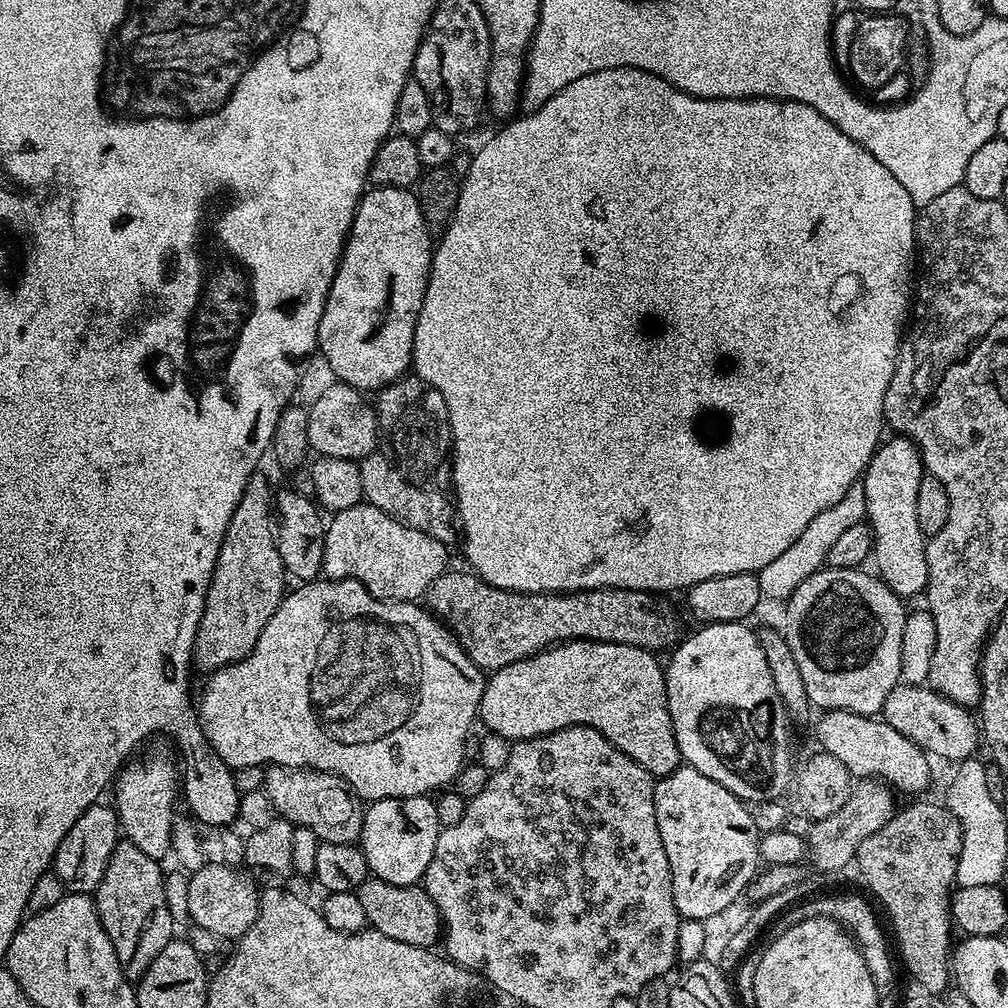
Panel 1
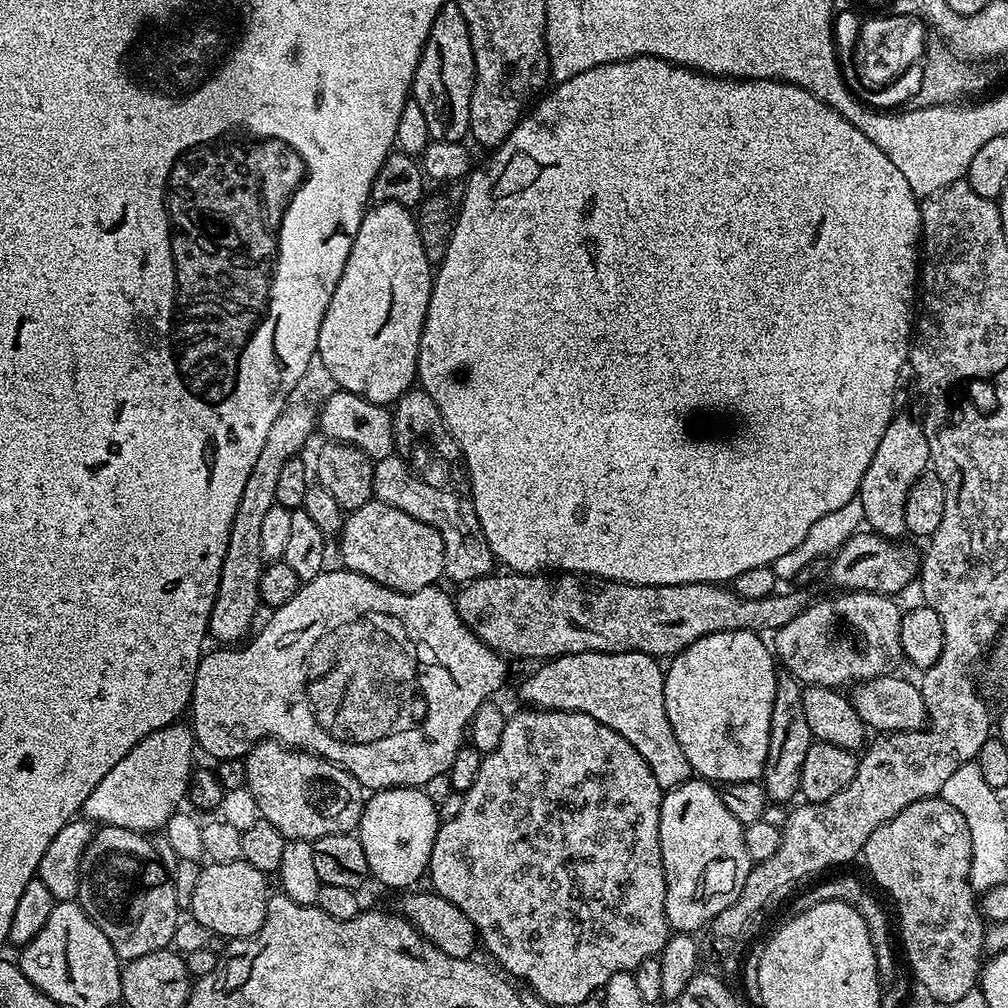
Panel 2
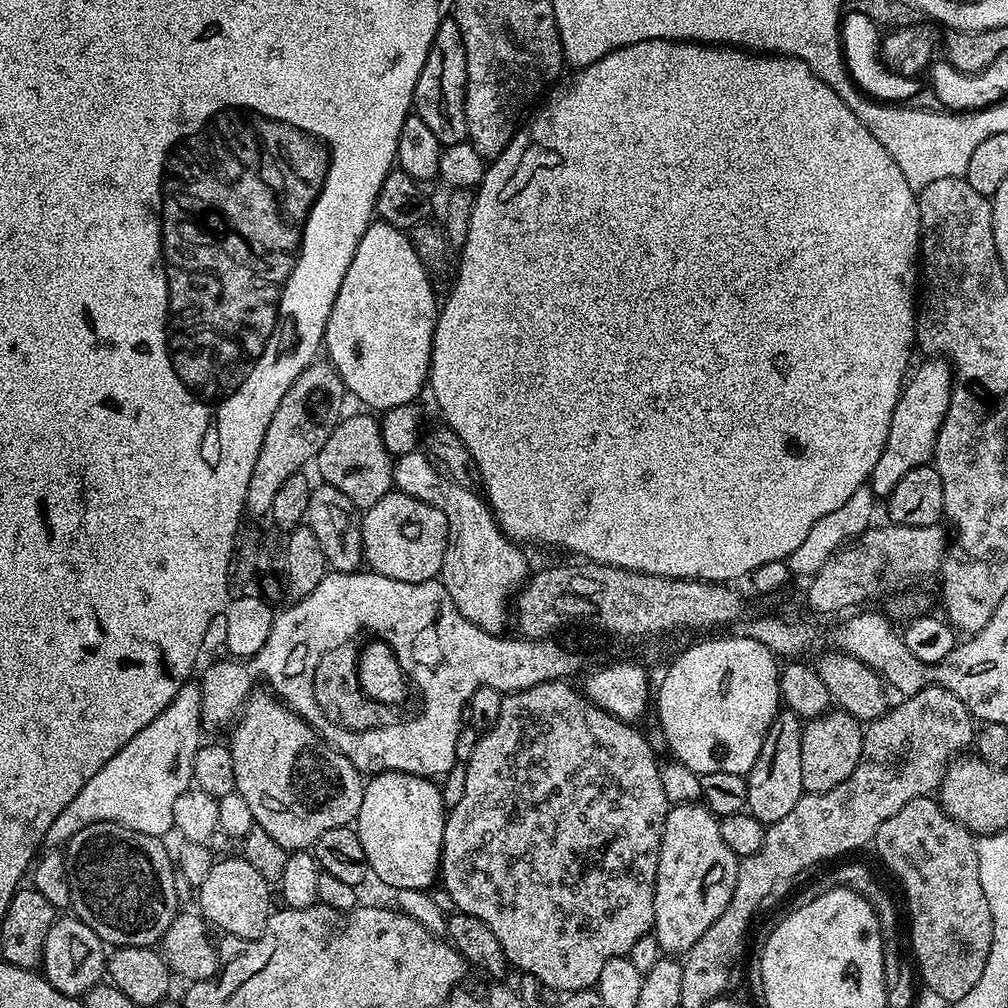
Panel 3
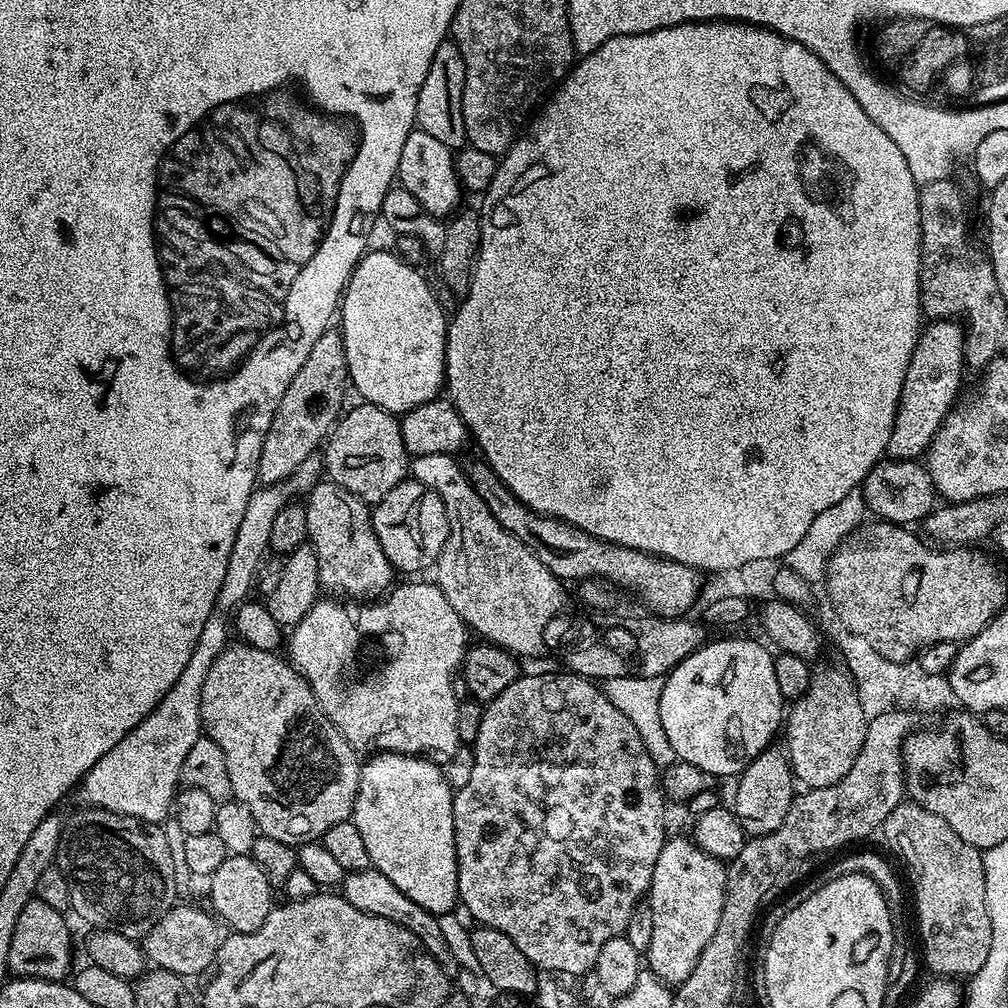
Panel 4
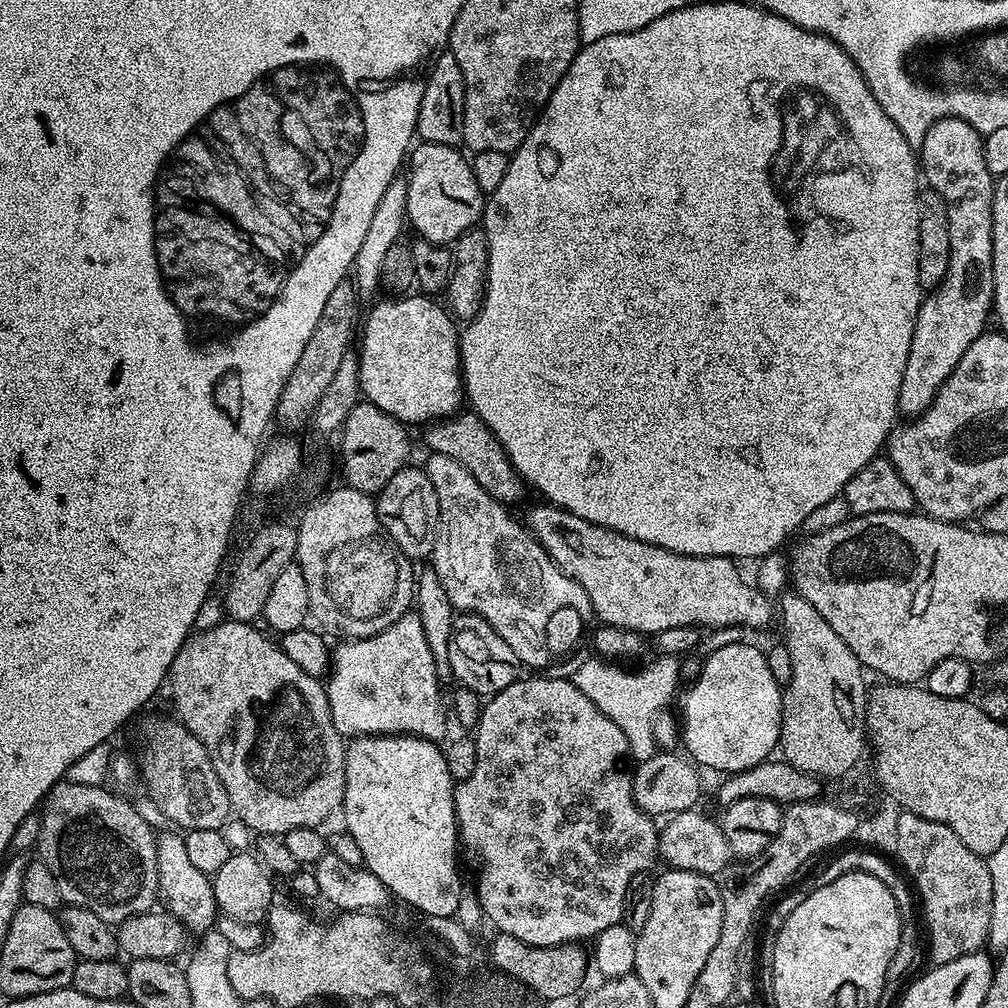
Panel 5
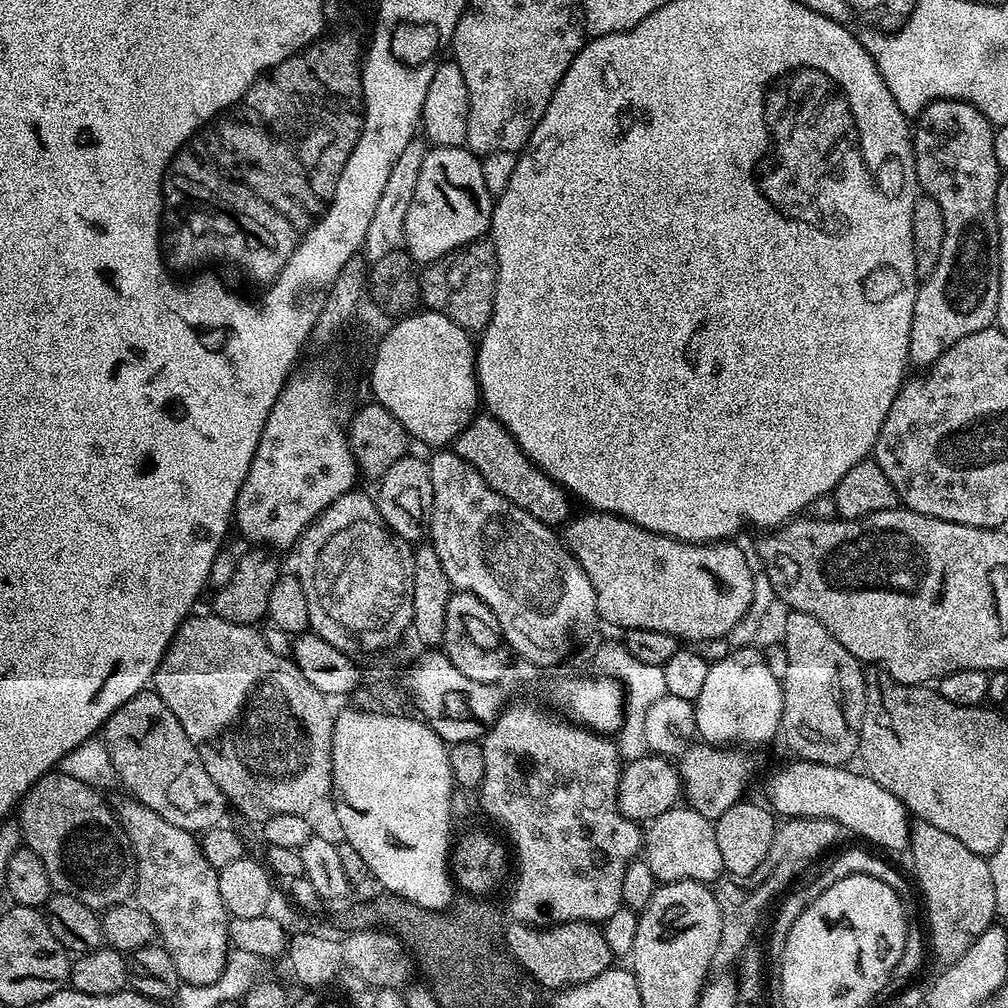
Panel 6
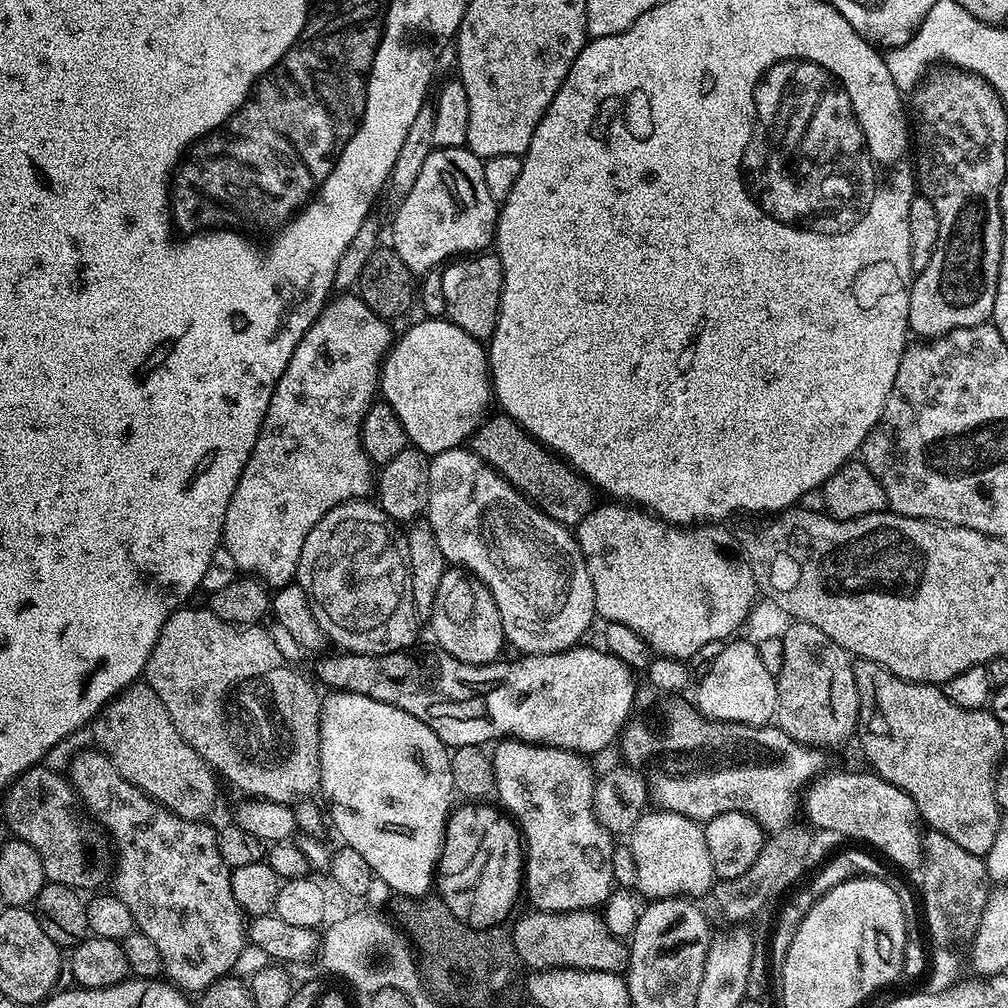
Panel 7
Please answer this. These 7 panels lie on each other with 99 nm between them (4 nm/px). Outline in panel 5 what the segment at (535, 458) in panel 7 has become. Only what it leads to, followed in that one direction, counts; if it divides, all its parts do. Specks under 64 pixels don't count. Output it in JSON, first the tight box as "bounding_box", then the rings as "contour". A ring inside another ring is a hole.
{"bounding_box":[423,411,526,506],"contour":[[[464,411],[429,423],[423,429],[427,451],[446,454],[446,458],[454,458],[454,462],[458,462],[458,466],[465,468],[470,478],[474,478],[474,482],[478,482],[478,486],[482,486],[482,490],[490,494],[490,498],[494,498],[505,506],[513,506],[512,504],[518,503],[523,498],[524,492],[526,493],[524,479],[512,465],[506,450],[500,445],[498,438],[494,438],[486,422],[482,422],[482,418],[478,418],[475,412]]]}

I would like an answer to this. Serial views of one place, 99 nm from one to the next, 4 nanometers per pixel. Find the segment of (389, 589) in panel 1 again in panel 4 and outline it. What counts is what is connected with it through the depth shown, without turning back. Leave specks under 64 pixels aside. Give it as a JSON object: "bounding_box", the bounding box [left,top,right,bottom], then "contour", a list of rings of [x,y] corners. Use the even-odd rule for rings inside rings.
{"bounding_box":[371,478,448,573],"contour":[[[405,478],[382,502],[374,505],[371,514],[374,534],[397,573],[431,569],[440,559],[448,537],[446,506],[442,506],[442,498],[422,482]]]}

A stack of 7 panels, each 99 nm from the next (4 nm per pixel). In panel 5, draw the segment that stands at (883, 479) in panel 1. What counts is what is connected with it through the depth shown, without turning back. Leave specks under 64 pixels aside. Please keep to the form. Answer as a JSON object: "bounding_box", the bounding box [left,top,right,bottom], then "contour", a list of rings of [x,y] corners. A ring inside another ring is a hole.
{"bounding_box":[897,116,994,418],"contour":[[[947,116],[926,134],[918,149],[918,168],[931,191],[938,193],[948,207],[948,233],[950,234],[950,250],[946,274],[937,288],[931,289],[921,299],[920,309],[914,322],[914,338],[910,342],[910,354],[906,358],[906,371],[902,374],[899,386],[899,402],[897,411],[906,418],[915,418],[932,404],[937,390],[944,385],[946,378],[958,366],[962,354],[970,350],[970,342],[974,342],[989,327],[988,316],[993,315],[994,301],[994,234],[992,233],[992,189],[994,178],[990,170],[986,170],[986,154],[984,153],[984,136],[970,122],[957,116]]]}

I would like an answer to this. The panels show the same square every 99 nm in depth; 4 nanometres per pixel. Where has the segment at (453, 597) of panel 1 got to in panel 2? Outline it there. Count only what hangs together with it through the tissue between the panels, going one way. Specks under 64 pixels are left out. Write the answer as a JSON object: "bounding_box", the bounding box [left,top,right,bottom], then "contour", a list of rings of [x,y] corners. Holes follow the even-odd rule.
{"bounding_box":[455,572,810,662],"contour":[[[508,572],[504,576],[489,574],[480,576],[476,580],[467,581],[460,593],[455,593],[456,613],[462,618],[462,622],[476,635],[486,646],[490,646],[495,652],[505,658],[521,656],[524,660],[536,660],[543,662],[553,660],[555,656],[569,656],[570,654],[582,654],[583,652],[641,652],[647,656],[657,658],[671,658],[680,652],[686,651],[691,644],[698,642],[702,637],[719,632],[755,632],[757,634],[771,633],[773,630],[786,626],[786,622],[794,622],[798,614],[807,608],[810,596],[807,591],[783,590],[777,591],[771,596],[740,596],[733,592],[731,587],[718,584],[679,584],[678,586],[646,586],[645,584],[627,584],[617,580],[603,580],[600,576],[577,576],[575,574],[525,574],[522,572]]]}

